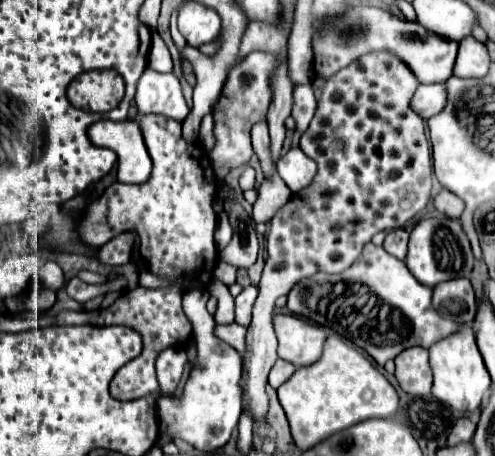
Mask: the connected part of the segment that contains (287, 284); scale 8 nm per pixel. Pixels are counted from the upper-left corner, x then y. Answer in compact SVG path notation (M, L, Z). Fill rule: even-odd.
M386 51L368 53L360 57L352 65L332 75L324 85L322 97L318 101L320 109L316 109L310 127L300 139L300 149L318 163L318 173L312 185L308 185L300 193L294 193L292 199L270 221L268 241L266 241L268 259L258 285L260 295L254 305L252 323L248 327L248 349L244 349L242 353L242 379L240 379L242 405L246 411L250 411L252 421L258 423L256 431L260 439L268 437L268 421L266 421L268 395L264 387L268 383L268 371L278 359L276 355L278 341L272 327L276 299L280 295L286 295L300 279L310 277L318 271L342 273L358 259L362 247L372 239L374 233L402 227L430 201L430 187L432 187L430 145L424 135L424 119L410 109L410 99L418 85L420 83L416 81L414 73L402 61L398 61L394 55Z

